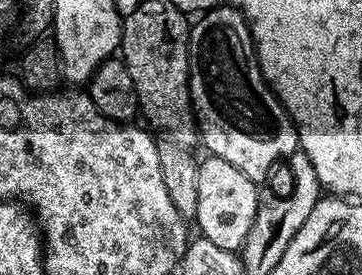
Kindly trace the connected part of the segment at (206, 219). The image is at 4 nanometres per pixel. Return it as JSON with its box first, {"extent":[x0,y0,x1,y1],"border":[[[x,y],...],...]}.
{"extent":[195,156,259,251],"border":[[[212,156],[202,157],[199,162],[199,208],[195,225],[198,226],[200,237],[211,240],[211,244],[219,244],[219,248],[240,251],[241,246],[247,240],[247,232],[251,232],[251,224],[255,220],[257,200],[259,197],[258,183],[251,181],[235,164],[227,164],[227,160]]]}

